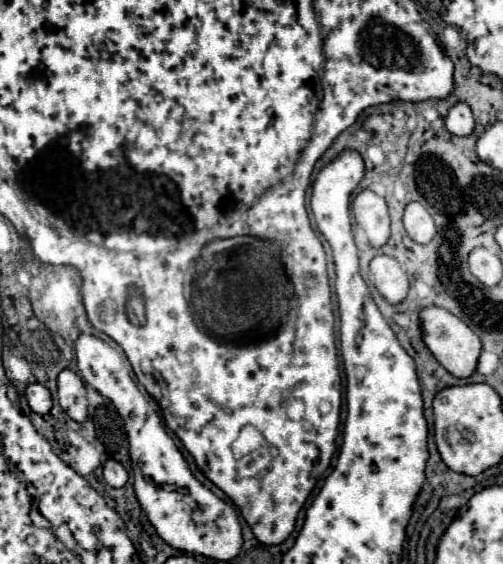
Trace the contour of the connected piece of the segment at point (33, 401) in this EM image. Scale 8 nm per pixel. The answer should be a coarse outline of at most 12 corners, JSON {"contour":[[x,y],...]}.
{"contour":[[27,385],[29,407],[39,415],[51,409],[49,389]]}

